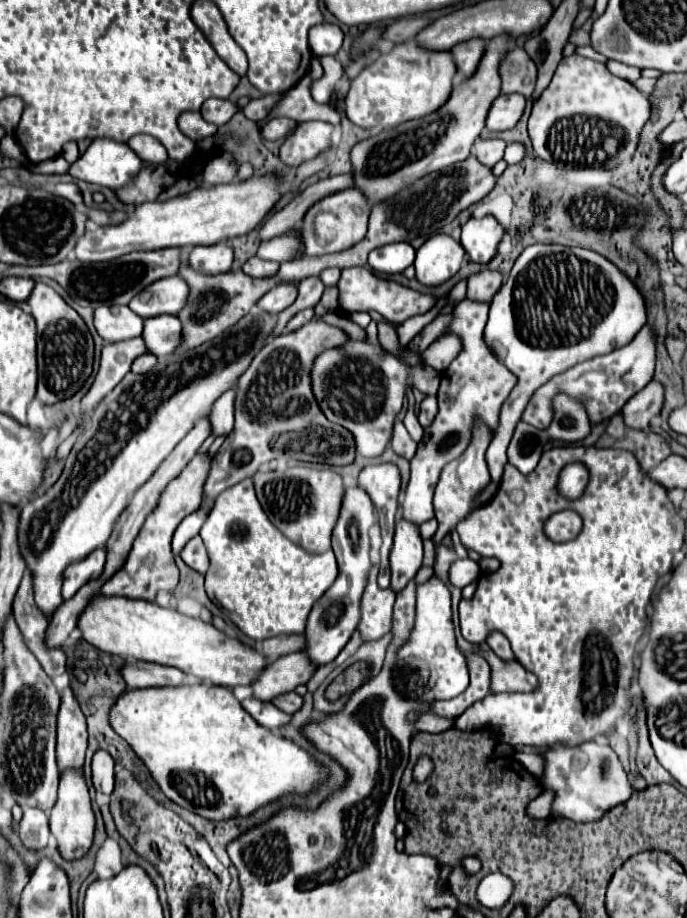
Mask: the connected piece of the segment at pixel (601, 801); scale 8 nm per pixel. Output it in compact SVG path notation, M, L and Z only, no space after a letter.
M585 742L575 748L551 748L541 754L545 760L545 770L541 776L541 784L545 790L555 794L551 804L553 818L567 818L577 824L595 822L607 816L607 812L619 804L627 804L635 794L635 788L619 760L607 744Z

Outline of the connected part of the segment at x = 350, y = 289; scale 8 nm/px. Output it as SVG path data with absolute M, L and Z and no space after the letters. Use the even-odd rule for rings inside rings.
M345 268L341 270L341 278L337 288L325 288L323 298L319 300L319 304L315 306L315 314L327 314L333 312L335 308L351 314L351 312L378 312L389 322L401 324L405 322L409 316L417 316L417 314L425 314L427 310L431 310L431 306L435 304L435 298L429 294L419 294L411 288L405 288L397 282L383 279L373 274L369 268ZM337 288L339 288L339 306L337 306Z

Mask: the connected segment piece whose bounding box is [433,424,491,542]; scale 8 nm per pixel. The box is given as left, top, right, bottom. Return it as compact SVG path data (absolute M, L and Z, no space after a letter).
M477 424L473 430L473 440L471 440L471 448L465 450L465 454L453 462L449 462L443 472L441 472L441 480L437 484L435 490L435 498L433 498L433 506L435 506L435 518L439 522L439 528L433 536L433 540L441 542L449 532L455 530L455 526L459 522L463 522L475 508L475 498L489 486L491 478L489 478L489 470L485 466L485 450L489 444L491 436L487 432L487 426Z

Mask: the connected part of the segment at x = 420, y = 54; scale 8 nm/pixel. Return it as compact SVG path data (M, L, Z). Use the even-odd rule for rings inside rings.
M411 42L397 44L389 54L381 54L371 66L359 72L351 82L345 102L347 118L361 128L393 128L407 120L423 118L451 96L451 80L455 76L455 62L449 52L429 52Z

